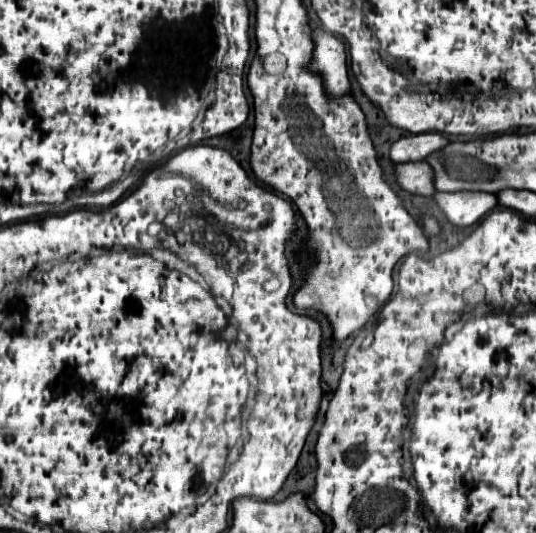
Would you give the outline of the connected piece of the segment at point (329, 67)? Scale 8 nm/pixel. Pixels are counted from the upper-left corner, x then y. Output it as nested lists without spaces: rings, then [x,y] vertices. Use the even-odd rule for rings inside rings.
[[[321,29],[313,31],[315,53],[311,61],[311,69],[321,73],[325,79],[327,93],[331,97],[349,93],[349,77],[347,77],[347,57],[343,51],[343,43]]]

